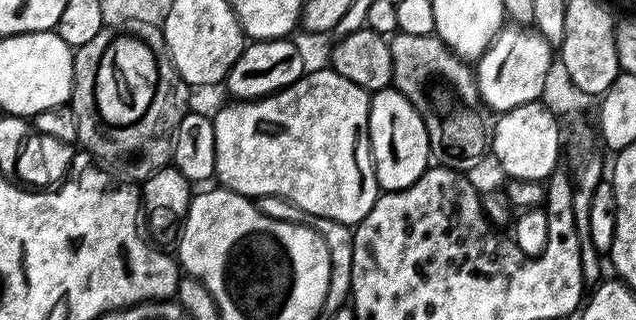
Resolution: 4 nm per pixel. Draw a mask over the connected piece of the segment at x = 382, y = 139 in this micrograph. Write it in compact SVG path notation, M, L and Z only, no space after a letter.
M398 90L372 91L369 100L369 151L373 154L377 185L382 191L402 190L415 184L415 180L419 180L431 165L425 118Z

